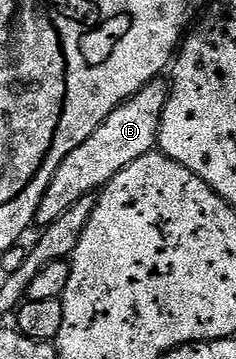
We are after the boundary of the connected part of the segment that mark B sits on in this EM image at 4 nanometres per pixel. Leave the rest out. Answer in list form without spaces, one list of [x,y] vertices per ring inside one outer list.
[[[158,77],[150,84],[146,84],[134,96],[130,96],[121,106],[114,108],[62,164],[58,164],[58,172],[50,180],[42,200],[38,204],[35,225],[43,228],[49,226],[66,208],[78,204],[78,200],[87,194],[96,194],[104,189],[122,168],[134,164],[142,156],[153,153],[157,149],[160,136],[160,121],[162,112],[166,108],[168,99],[169,83],[163,77]]]

